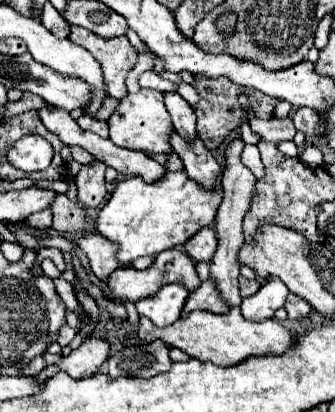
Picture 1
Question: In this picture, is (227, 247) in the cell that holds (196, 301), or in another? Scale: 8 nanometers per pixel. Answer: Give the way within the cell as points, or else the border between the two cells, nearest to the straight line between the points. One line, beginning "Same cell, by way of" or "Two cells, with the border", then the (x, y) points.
Two cells, with the border (210, 279), (212, 279), (213, 283), (215, 283), (217, 291), (220, 293), (221, 299), (224, 300), (224, 302), (230, 308)

